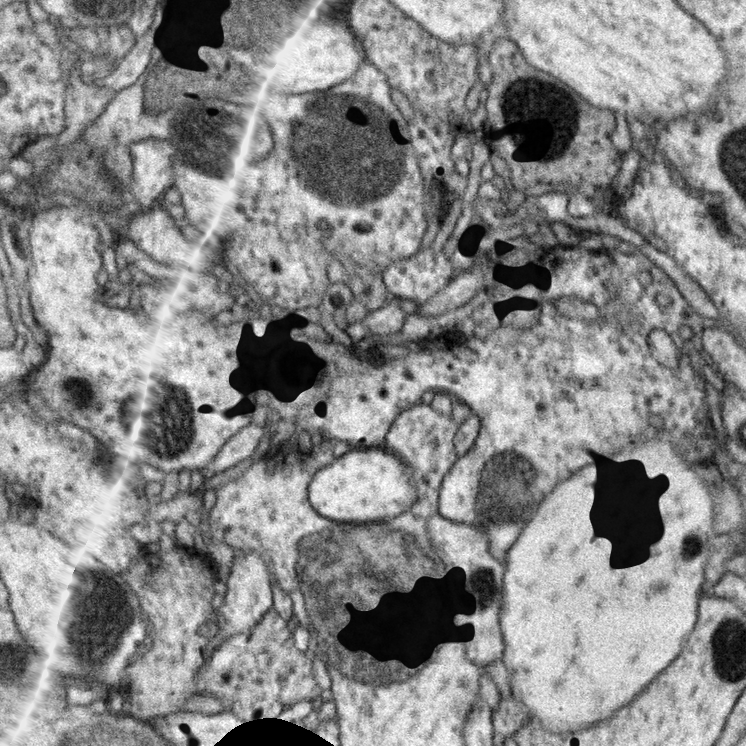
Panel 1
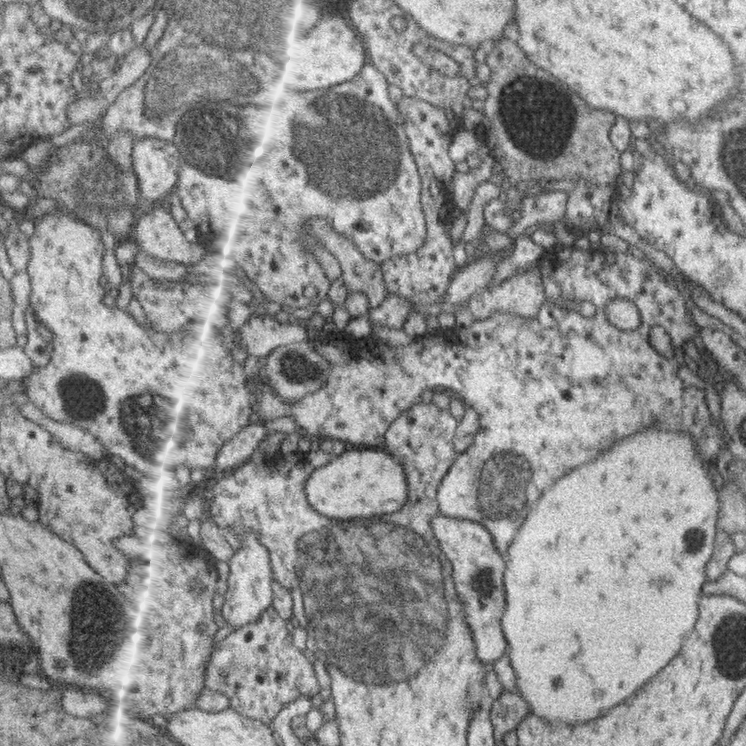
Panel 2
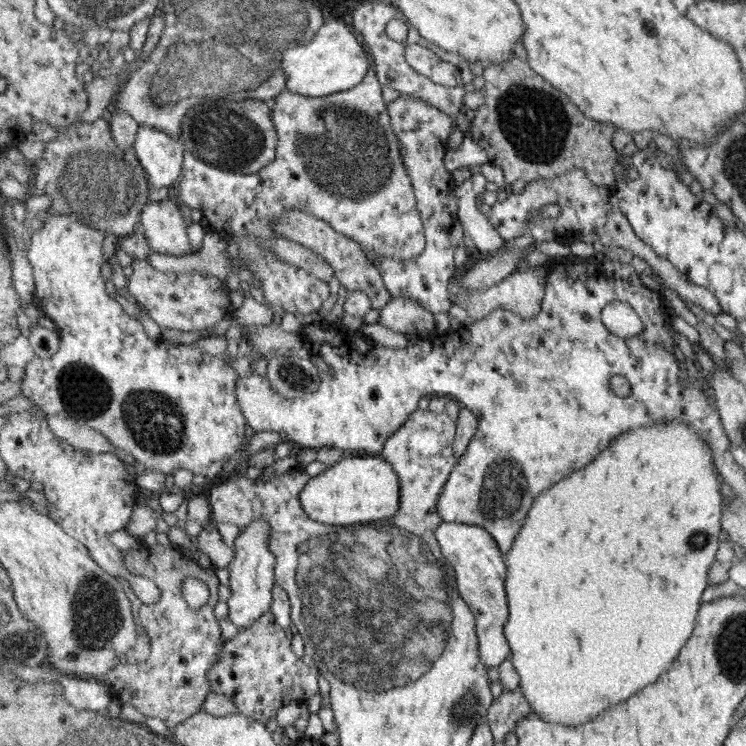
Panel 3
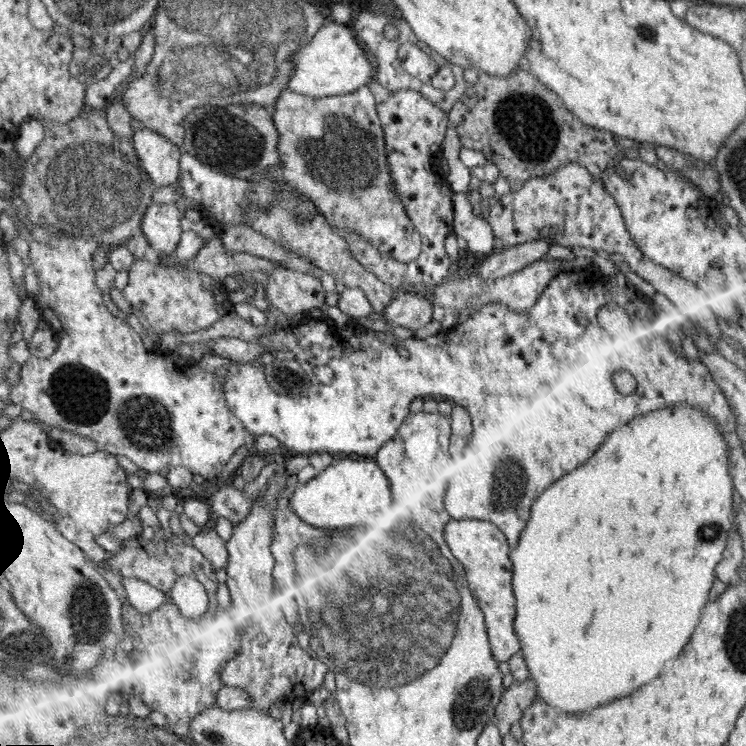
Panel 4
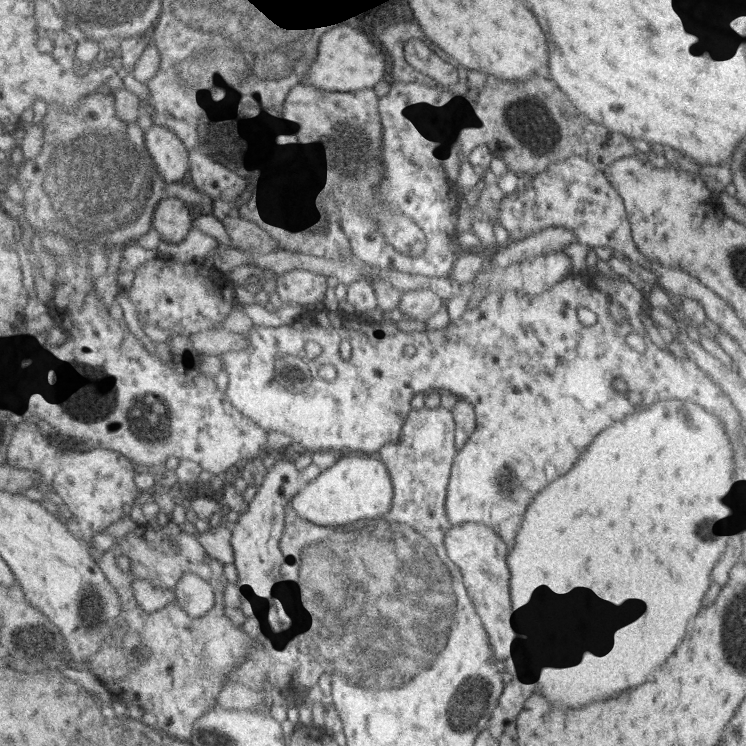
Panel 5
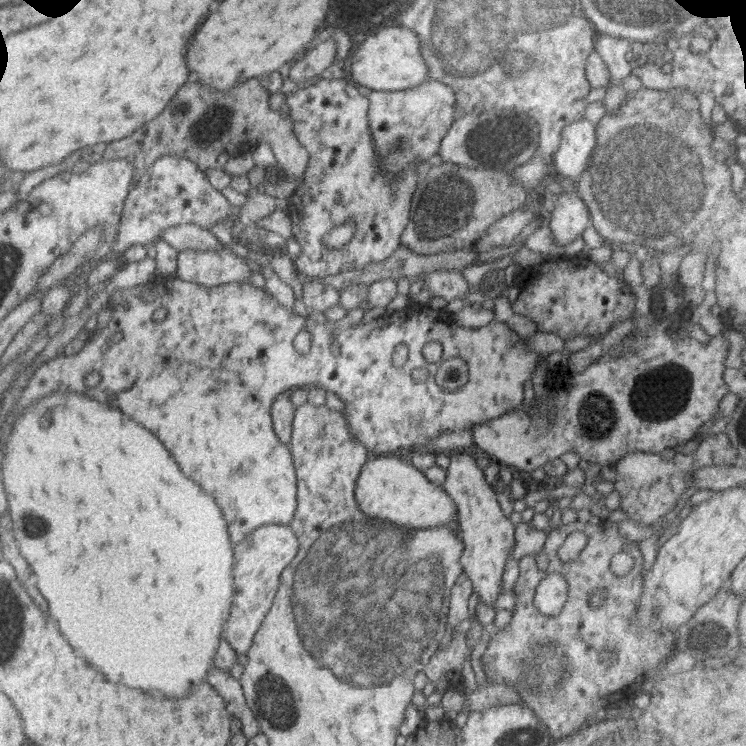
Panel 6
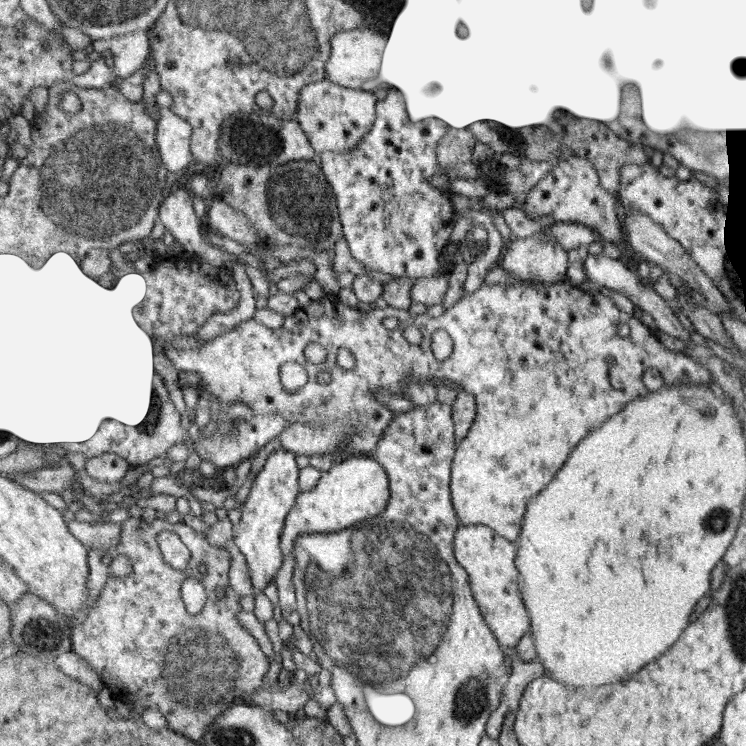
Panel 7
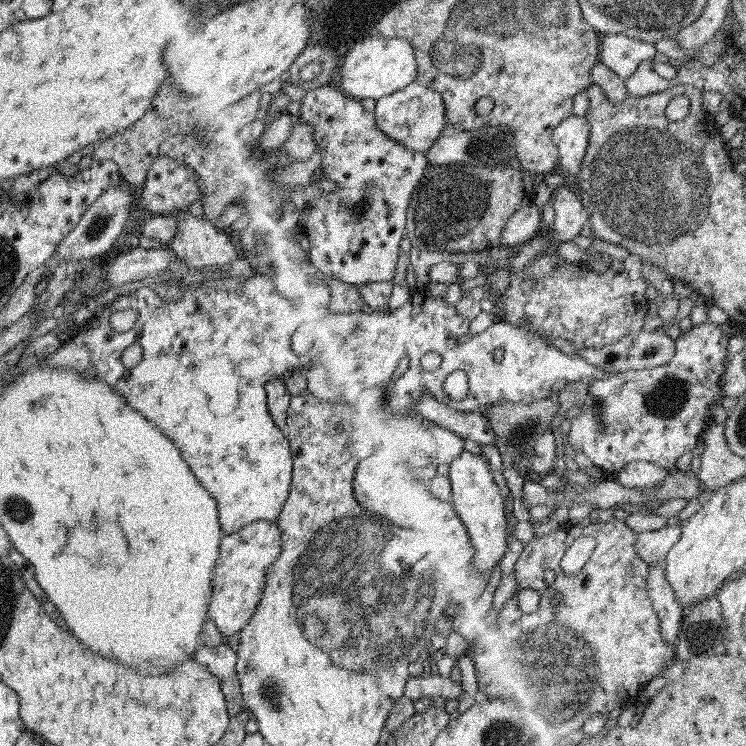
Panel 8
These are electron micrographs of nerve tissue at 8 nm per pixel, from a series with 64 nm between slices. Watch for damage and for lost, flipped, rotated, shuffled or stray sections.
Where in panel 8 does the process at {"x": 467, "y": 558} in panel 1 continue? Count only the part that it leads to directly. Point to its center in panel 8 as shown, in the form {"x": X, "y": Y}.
{"x": 236, "y": 578}

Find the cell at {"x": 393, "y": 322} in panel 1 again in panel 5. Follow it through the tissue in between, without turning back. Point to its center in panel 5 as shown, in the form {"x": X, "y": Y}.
{"x": 419, "y": 305}

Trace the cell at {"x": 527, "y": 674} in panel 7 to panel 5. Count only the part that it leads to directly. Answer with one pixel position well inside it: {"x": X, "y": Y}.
{"x": 517, "y": 692}

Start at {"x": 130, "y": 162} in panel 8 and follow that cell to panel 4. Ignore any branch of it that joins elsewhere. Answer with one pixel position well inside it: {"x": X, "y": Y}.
{"x": 521, "y": 126}

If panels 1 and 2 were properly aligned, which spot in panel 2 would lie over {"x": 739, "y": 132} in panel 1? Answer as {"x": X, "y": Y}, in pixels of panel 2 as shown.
{"x": 739, "y": 130}

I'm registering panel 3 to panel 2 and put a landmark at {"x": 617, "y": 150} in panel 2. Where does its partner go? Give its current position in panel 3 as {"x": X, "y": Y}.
{"x": 615, "y": 157}

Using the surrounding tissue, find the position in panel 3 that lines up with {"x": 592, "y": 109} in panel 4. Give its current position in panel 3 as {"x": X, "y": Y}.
{"x": 597, "y": 106}

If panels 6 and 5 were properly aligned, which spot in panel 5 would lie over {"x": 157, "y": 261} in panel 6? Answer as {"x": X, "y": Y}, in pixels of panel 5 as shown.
{"x": 588, "y": 261}

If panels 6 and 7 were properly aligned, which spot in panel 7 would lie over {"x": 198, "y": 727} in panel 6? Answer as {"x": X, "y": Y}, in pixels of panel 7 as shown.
{"x": 547, "y": 727}

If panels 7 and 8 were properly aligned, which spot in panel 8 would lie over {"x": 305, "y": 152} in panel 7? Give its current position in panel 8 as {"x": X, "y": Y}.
{"x": 443, "y": 158}

